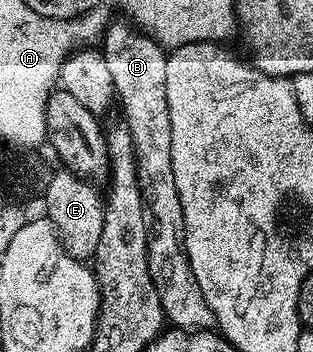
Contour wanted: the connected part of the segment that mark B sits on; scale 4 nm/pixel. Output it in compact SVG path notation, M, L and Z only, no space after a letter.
M110 21L105 27L99 49L111 72L116 101L125 113L123 124L131 132L135 144L137 179L149 224L147 264L151 280L159 292L166 323L178 330L213 330L217 325L207 304L199 280L191 272L185 251L183 204L179 204L179 188L175 188L175 172L171 169L171 112L167 112L167 54L161 45L128 21Z

